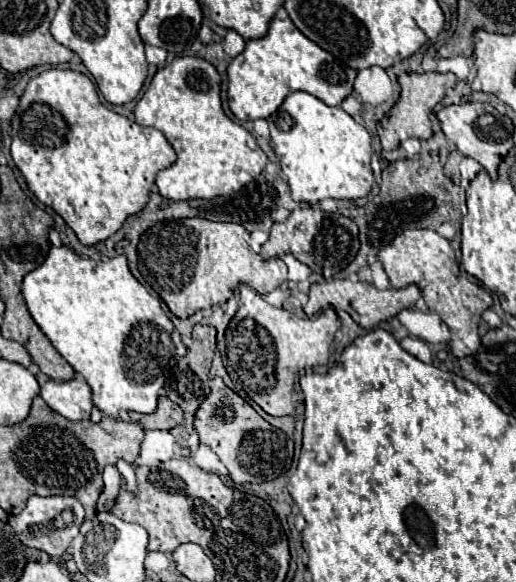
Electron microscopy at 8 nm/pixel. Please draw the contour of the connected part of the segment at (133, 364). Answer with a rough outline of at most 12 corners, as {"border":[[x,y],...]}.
{"border":[[66,245],[32,319],[100,411],[156,411],[186,347],[124,255]]}

